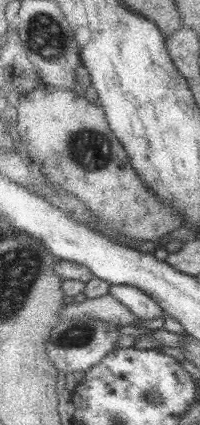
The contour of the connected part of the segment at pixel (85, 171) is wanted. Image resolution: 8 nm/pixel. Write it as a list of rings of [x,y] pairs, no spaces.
[[[42,83],[33,92],[21,96],[16,132],[31,154],[32,160],[40,166],[40,172],[43,172],[53,185],[59,186],[59,189],[67,188],[71,196],[79,196],[79,201],[83,202],[95,217],[99,217],[105,227],[120,235],[146,240],[148,243],[166,240],[170,233],[179,230],[184,224],[183,215],[177,209],[169,207],[169,204],[159,201],[159,196],[143,185],[132,162],[129,162],[129,156],[125,154],[123,146],[107,124],[103,107],[95,106],[74,90],[59,89]]]

